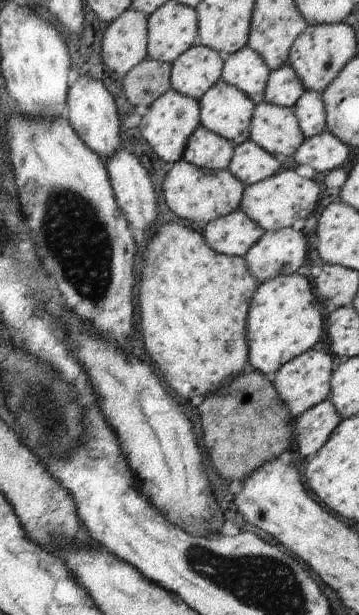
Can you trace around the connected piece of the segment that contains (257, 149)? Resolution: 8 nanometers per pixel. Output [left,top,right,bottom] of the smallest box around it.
[228,140,282,185]

